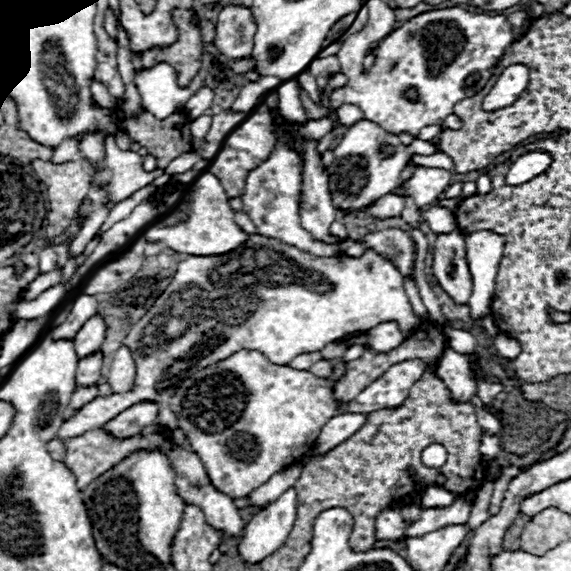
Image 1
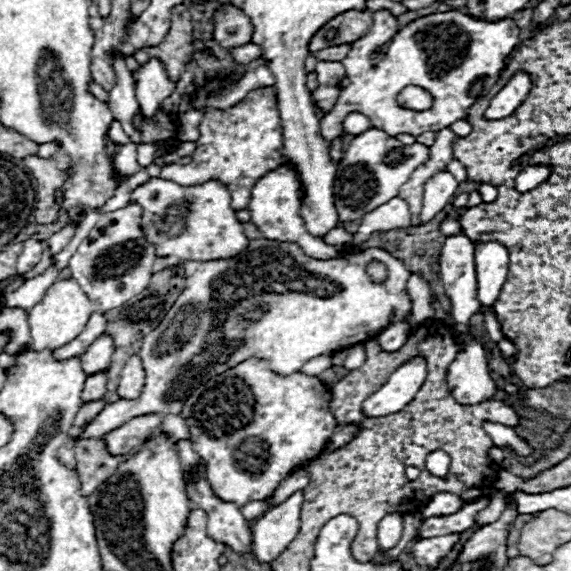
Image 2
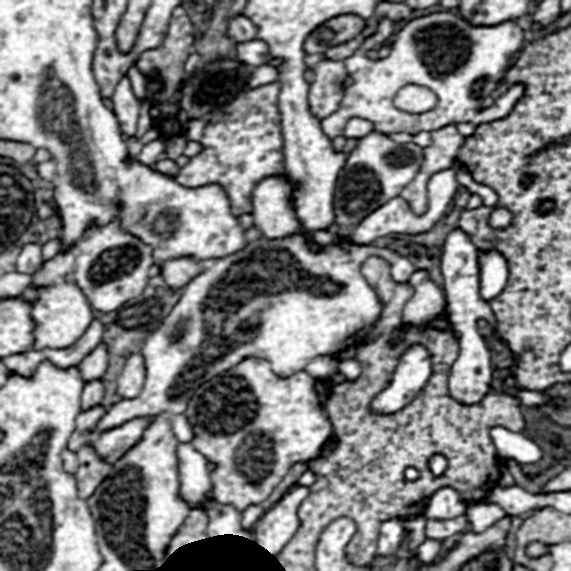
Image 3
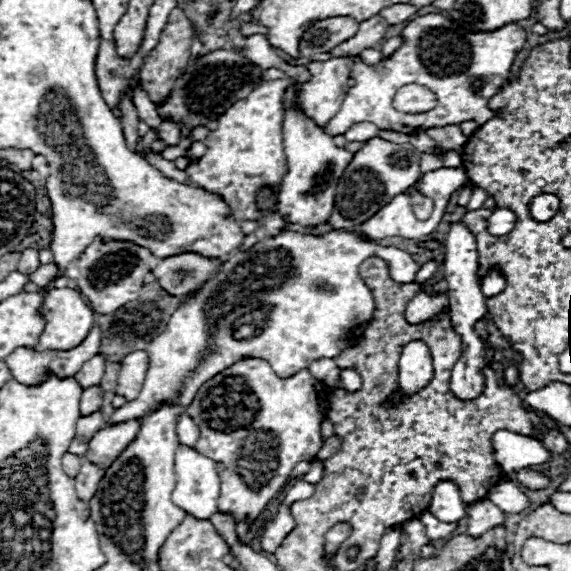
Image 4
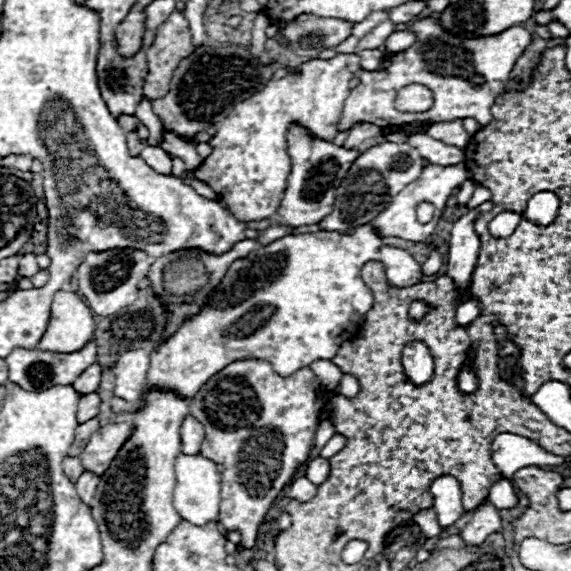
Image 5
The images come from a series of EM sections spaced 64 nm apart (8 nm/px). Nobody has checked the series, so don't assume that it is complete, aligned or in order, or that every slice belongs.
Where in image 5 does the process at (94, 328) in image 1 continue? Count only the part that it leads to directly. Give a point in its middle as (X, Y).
(88, 382)

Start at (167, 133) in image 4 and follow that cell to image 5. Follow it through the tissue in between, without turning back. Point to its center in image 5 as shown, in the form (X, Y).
(176, 147)

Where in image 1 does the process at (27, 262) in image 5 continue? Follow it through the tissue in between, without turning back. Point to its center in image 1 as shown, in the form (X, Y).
(48, 257)

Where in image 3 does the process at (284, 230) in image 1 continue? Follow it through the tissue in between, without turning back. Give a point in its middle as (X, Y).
(272, 213)

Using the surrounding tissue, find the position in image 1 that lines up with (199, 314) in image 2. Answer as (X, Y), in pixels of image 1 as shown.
(189, 305)

